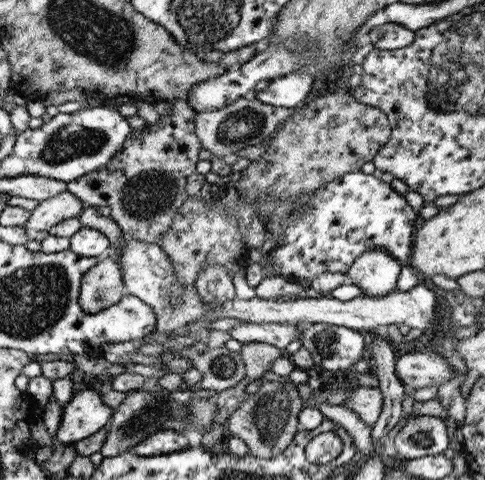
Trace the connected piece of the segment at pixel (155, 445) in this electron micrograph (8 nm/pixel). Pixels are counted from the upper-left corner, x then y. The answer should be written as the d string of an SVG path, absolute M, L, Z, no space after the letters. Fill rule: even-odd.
M170 429L144 437L144 440L132 447L130 452L138 456L154 456L180 451L187 446L190 447L190 444L184 433Z

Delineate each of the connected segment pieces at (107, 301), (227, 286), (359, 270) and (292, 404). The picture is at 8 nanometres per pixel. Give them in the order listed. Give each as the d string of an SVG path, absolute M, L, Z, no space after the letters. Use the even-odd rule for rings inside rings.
M105 255L84 274L78 303L86 313L100 313L115 306L124 294L119 262L114 256Z
M204 266L198 272L195 288L204 304L214 304L212 308L220 308L222 302L236 297L232 279L222 266Z
M378 247L366 250L355 259L345 276L363 290L362 296L382 297L396 290L403 265L390 251Z
M287 377L285 380L265 381L257 392L247 395L228 417L229 436L236 436L246 443L252 456L270 459L281 455L301 429L298 414L302 410L302 398L298 388Z

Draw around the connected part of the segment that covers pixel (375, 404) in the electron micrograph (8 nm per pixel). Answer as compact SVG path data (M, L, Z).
M360 386L346 397L344 405L354 410L367 425L374 424L384 408L384 395L378 387Z

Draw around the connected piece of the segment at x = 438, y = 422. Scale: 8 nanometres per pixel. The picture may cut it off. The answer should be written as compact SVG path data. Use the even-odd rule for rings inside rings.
M415 414L398 430L394 442L398 458L408 461L422 456L443 454L450 445L445 419Z

